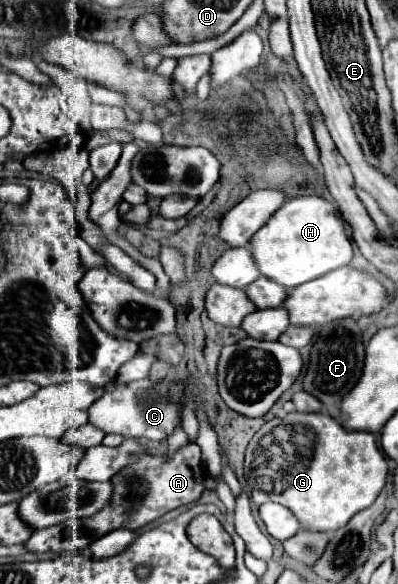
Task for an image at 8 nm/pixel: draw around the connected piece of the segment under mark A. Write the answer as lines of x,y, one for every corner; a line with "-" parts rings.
186,444
178,448
170,458
166,456
154,456
154,454
144,454
144,458
138,458
132,466
124,466
120,474
112,476
112,502
104,506
104,510
98,510
90,518
68,518
56,526
36,530
32,538
28,538
26,546
30,552
76,552
86,546
90,546
96,538
124,528
124,530
140,530
142,526
158,520
170,510
176,510
182,504
196,502
202,492
206,490
204,486
206,480
206,470
202,466
200,458
200,446
198,444

